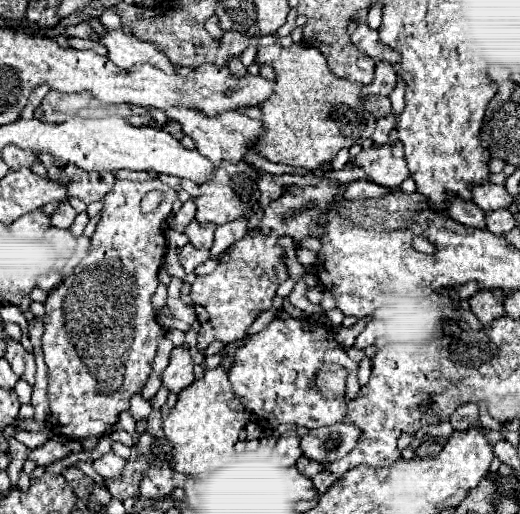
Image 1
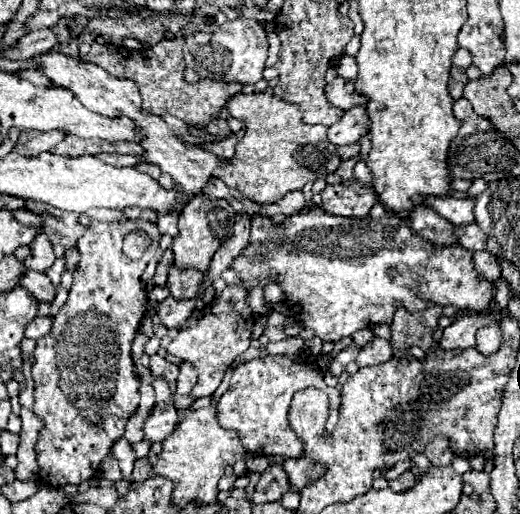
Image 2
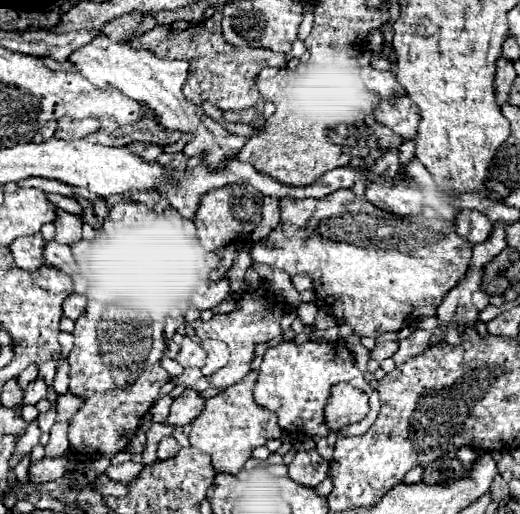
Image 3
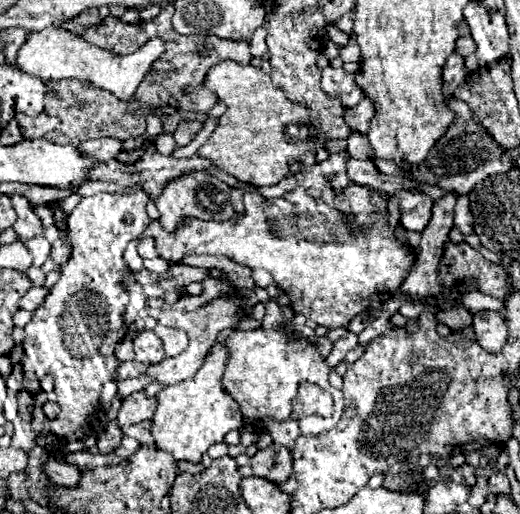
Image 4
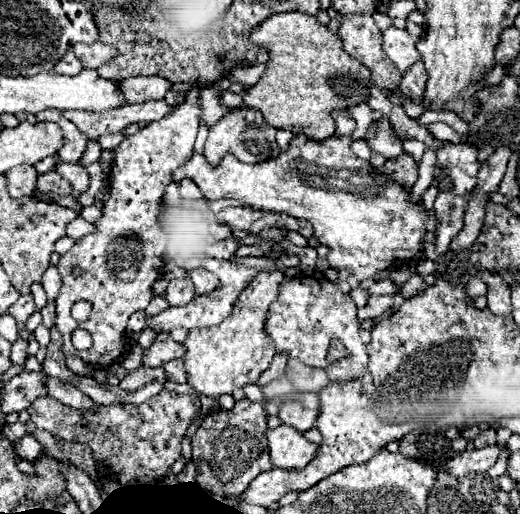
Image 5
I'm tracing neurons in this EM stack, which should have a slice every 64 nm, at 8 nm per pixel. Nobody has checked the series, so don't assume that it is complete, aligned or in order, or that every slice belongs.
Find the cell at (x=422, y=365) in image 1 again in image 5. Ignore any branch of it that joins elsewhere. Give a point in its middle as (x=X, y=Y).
(x=439, y=361)

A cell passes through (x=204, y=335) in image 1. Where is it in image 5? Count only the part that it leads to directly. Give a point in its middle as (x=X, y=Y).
(x=204, y=282)

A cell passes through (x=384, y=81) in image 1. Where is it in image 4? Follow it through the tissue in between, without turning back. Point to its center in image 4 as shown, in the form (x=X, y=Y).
(x=359, y=118)

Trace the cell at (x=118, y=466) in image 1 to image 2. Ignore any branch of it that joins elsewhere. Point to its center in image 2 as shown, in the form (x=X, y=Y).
(x=92, y=513)

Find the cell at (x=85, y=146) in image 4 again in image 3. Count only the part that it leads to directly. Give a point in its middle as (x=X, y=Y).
(x=148, y=152)

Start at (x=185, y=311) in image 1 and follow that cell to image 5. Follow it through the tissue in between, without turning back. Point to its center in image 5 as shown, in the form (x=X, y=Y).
(x=179, y=293)

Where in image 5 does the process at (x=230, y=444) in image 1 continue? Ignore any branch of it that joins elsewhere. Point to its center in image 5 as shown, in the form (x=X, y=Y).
(x=234, y=354)

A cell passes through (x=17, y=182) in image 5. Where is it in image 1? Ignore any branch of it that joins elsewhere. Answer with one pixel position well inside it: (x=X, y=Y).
(x=31, y=228)

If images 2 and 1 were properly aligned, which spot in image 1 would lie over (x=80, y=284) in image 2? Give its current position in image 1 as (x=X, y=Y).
(x=98, y=237)

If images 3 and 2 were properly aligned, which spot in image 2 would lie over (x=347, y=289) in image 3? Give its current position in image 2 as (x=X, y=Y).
(x=308, y=295)

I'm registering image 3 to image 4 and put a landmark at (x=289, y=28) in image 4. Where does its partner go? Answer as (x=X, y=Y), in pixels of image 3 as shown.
(x=327, y=33)

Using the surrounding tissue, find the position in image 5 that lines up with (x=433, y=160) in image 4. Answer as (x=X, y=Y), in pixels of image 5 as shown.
(x=485, y=128)

